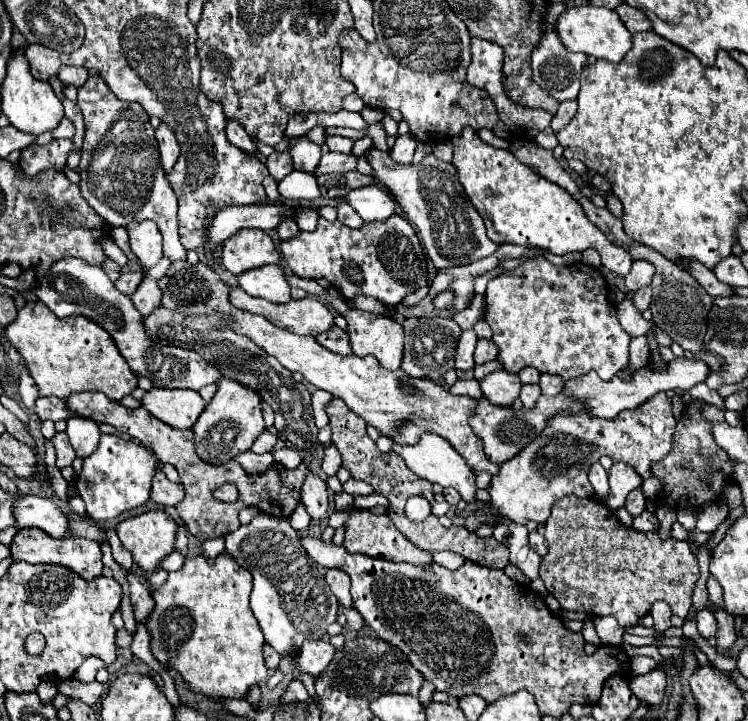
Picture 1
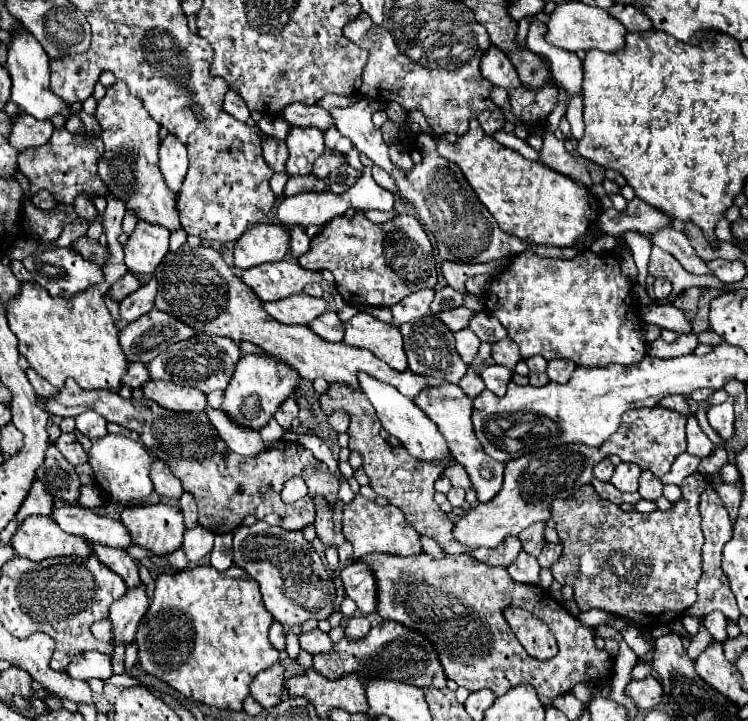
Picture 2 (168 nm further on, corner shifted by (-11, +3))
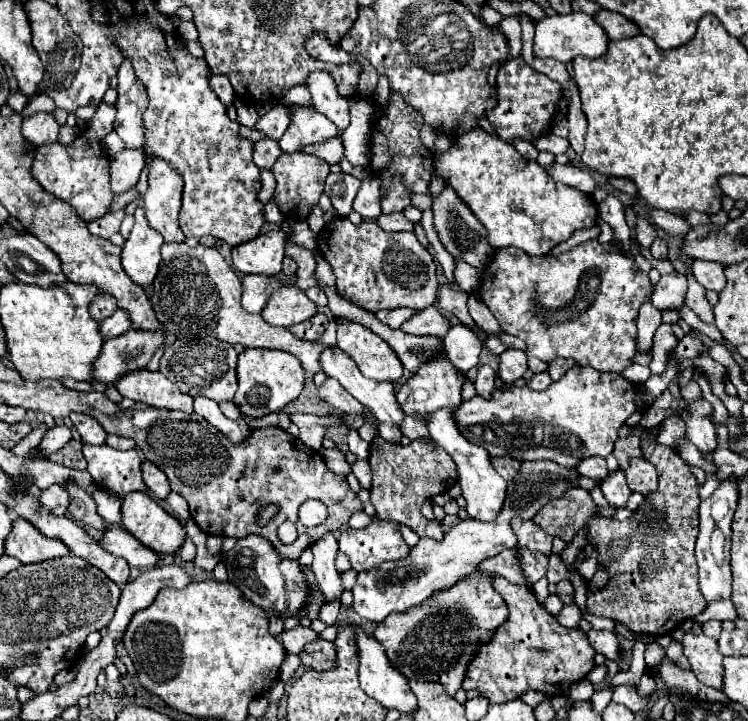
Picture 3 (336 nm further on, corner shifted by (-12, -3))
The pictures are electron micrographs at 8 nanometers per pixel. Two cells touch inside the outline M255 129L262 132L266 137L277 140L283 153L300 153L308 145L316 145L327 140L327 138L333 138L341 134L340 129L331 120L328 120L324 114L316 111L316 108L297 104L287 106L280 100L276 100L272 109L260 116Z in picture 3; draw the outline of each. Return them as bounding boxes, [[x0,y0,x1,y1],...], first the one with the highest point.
[[255,100,292,141],[278,104,341,153]]

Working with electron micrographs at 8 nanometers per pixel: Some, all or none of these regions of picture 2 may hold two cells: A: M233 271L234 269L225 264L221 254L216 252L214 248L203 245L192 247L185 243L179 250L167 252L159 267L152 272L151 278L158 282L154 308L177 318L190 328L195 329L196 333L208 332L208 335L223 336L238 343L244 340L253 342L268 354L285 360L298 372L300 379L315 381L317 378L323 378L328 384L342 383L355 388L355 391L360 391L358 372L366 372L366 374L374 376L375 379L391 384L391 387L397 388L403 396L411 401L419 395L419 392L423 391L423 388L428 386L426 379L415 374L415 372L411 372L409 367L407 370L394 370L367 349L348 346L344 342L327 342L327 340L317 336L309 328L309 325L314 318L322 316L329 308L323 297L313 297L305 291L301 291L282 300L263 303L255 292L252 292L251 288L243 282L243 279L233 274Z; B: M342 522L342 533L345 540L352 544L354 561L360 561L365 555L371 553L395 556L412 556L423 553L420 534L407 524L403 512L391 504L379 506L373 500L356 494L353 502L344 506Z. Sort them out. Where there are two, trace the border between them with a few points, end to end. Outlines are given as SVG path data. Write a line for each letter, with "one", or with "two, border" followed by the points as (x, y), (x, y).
A: two, border (264, 303), (264, 310), (281, 323), (308, 325)
B: one

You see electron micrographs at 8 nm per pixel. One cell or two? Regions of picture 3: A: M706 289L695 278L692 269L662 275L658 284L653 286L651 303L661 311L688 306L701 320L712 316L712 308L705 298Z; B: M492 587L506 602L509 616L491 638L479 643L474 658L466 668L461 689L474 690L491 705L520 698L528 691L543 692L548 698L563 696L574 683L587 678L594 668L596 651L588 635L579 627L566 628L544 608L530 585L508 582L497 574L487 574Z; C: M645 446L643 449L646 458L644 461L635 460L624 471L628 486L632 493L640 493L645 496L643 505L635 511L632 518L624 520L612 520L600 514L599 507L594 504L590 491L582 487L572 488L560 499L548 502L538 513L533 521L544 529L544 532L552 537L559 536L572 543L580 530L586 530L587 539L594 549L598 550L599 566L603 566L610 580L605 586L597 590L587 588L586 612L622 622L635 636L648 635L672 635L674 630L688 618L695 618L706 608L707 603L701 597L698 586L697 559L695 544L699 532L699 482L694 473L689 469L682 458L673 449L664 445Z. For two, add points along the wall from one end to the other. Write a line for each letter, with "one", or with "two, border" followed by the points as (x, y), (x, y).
A: two, border (684, 271), (687, 286), (684, 297), (685, 304)
B: one
C: two, border (646, 458), (657, 472), (658, 483), (657, 490), (645, 497)

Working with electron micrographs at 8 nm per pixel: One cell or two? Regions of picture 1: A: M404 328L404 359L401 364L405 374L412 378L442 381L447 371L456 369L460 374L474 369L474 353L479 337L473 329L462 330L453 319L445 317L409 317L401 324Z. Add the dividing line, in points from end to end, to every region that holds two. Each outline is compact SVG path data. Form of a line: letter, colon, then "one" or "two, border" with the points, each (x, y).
A: two, border (462, 330), (456, 341), (454, 353), (455, 367)

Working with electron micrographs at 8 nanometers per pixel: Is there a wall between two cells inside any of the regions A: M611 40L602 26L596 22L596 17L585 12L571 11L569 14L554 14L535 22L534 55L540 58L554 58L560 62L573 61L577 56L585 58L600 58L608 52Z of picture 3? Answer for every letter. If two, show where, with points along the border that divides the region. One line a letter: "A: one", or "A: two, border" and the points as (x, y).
A: one

